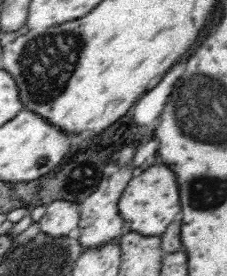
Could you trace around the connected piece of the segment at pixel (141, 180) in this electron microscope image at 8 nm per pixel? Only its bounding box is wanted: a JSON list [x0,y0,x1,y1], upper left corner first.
[119,165,181,236]

